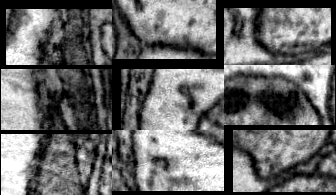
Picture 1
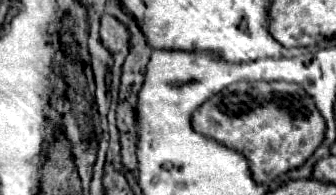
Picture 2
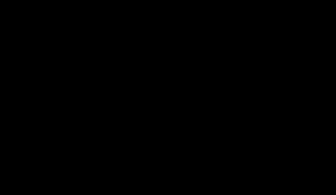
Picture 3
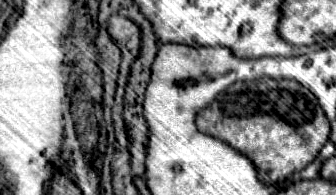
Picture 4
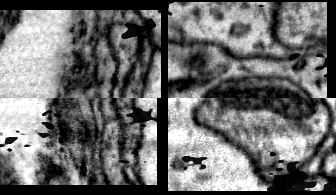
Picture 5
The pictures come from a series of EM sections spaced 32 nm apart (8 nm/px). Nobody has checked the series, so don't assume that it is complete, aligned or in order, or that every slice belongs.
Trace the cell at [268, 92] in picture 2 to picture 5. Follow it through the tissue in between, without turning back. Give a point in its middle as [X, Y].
[278, 114]

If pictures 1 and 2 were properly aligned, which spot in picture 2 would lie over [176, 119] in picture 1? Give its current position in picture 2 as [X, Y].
[167, 114]

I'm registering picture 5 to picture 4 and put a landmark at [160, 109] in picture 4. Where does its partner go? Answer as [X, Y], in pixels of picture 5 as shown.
[147, 101]

